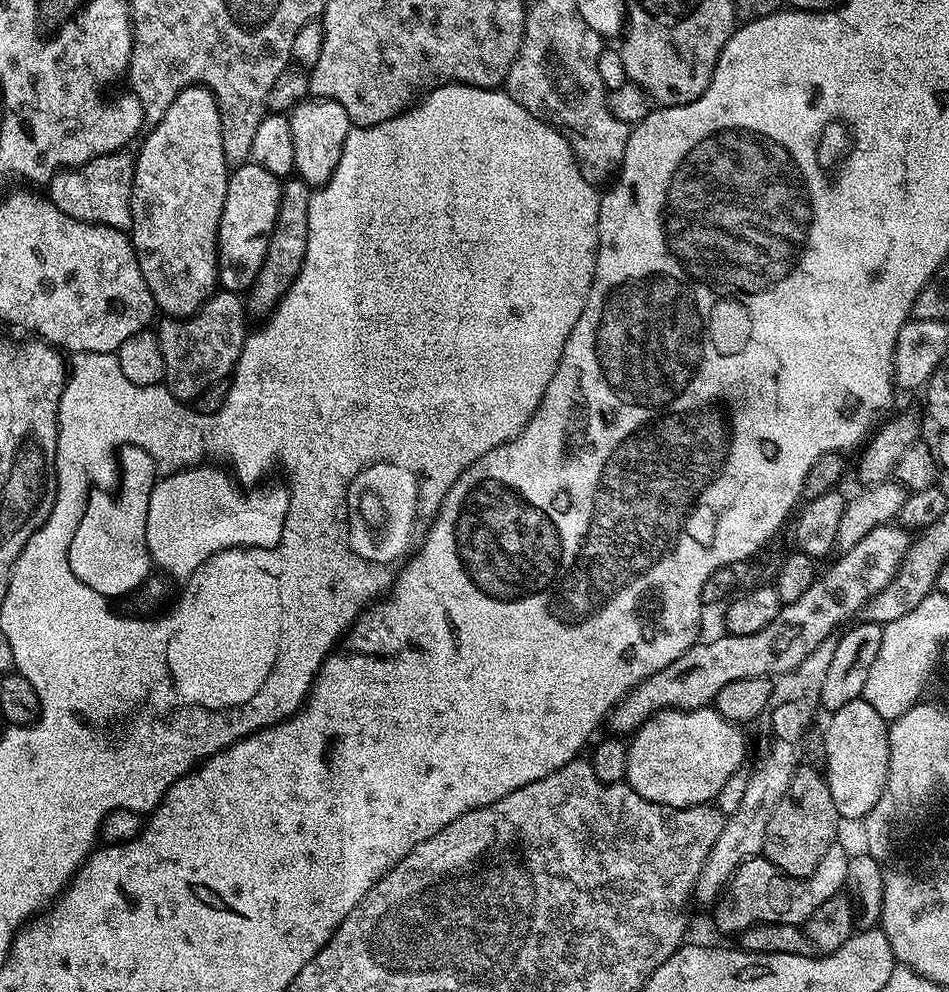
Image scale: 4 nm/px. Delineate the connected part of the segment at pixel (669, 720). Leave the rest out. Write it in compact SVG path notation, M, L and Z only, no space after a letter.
M705 706L703 708L665 708L662 712L655 712L643 726L636 729L628 744L628 761L626 762L626 782L635 790L642 798L646 798L655 804L662 806L670 806L671 808L693 808L699 804L712 804L716 796L722 790L722 786L726 786L726 782L730 782L730 778L735 772L741 771L745 767L744 759L750 756L750 740L744 737L745 729L739 724L730 722L726 718L722 718L722 714L718 714L715 707Z

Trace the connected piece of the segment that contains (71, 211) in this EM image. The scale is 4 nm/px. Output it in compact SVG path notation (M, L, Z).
M131 151L111 152L76 168L57 172L46 185L46 196L70 218L128 230L132 227L132 179L135 169L136 161Z

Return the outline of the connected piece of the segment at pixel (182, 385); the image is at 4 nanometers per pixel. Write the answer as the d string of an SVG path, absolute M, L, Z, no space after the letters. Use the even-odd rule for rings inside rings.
M217 290L193 316L161 319L160 328L155 329L155 334L162 350L163 383L176 400L195 401L202 390L231 377L244 345L244 316L246 304L237 293Z

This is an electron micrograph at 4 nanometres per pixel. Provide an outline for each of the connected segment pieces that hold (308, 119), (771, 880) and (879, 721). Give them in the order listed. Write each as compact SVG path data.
M309 98L295 104L287 113L290 124L290 138L294 144L294 172L299 179L305 180L309 186L319 186L334 174L334 166L338 166L338 158L342 146L346 142L346 134L353 128L346 110L333 100L317 100Z
M832 844L822 857L822 862L818 862L818 870L809 876L788 876L778 870L778 866L765 860L763 855L743 860L714 905L717 926L724 932L739 934L755 924L803 925L804 921L812 917L814 910L822 906L822 902L844 892L850 852L842 844Z
M862 698L854 702L846 702L846 706L831 713L827 719L828 725L824 728L822 771L830 786L830 798L834 798L834 806L845 821L863 821L864 817L870 814L870 810L874 810L876 803L884 797L884 787L890 766L889 721L884 720L882 714L878 714L878 710L874 710L874 706L870 706L870 702Z

